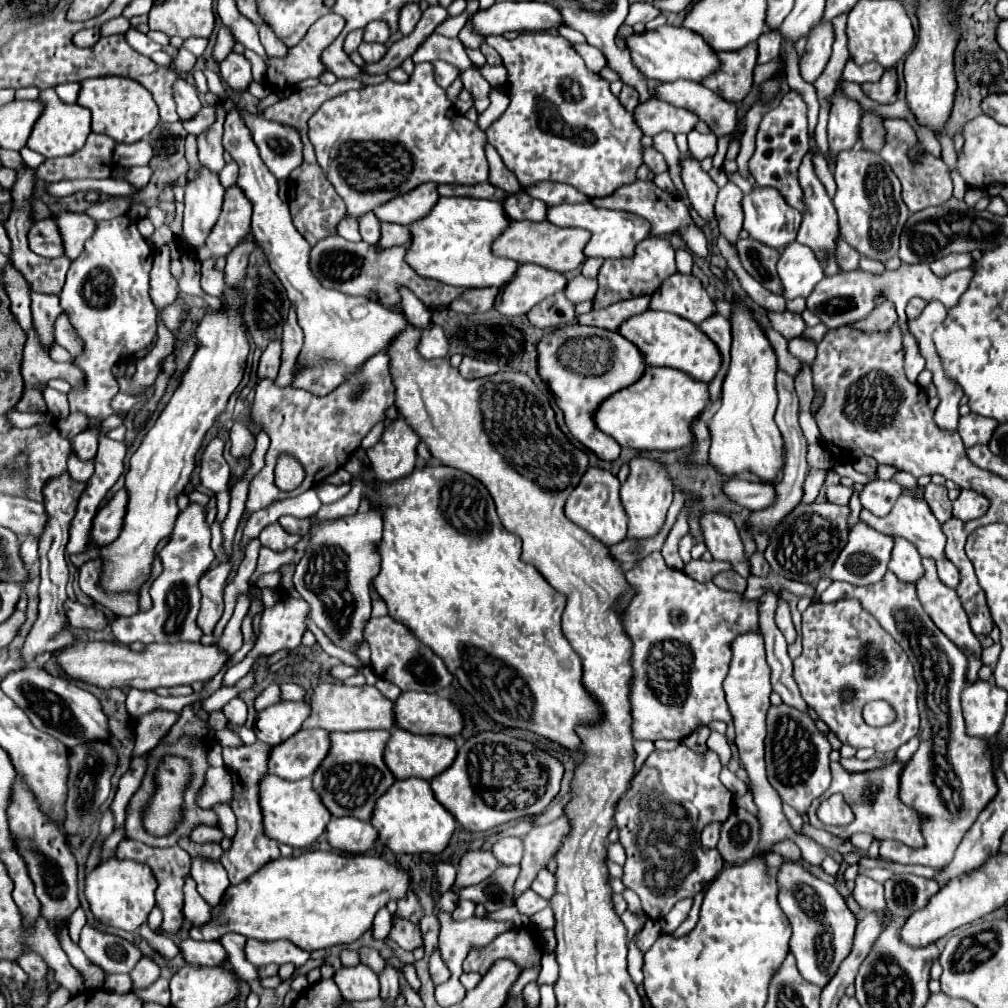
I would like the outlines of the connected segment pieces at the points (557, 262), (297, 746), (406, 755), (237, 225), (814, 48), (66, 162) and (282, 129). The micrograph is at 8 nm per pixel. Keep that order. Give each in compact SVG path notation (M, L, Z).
M547 219L541 222L528 222L528 220L516 221L511 220L508 224L508 230L504 230L504 234L500 234L500 238L496 238L496 242L492 242L492 252L496 256L502 258L510 258L518 264L538 264L538 266L546 266L554 272L570 272L576 270L584 260L584 246L588 242L590 234L588 230L582 228L560 228L550 224Z
M300 730L286 742L272 748L268 758L268 774L276 774L284 780L308 778L314 774L328 750L330 740L326 730Z
M392 730L388 746L384 750L384 762L392 770L396 780L406 778L424 778L432 780L440 772L444 772L456 758L456 744L448 736L416 736L404 730Z
M236 184L230 186L226 190L220 218L212 228L212 234L208 234L208 242L204 242L200 250L192 250L196 258L200 262L204 262L204 258L216 258L216 260L224 258L232 250L232 246L236 246L240 238L248 234L250 216L252 216L252 202L248 202L240 186Z
M820 22L820 26L816 26L816 30L812 30L812 34L808 36L806 54L800 58L800 74L806 82L812 84L822 74L824 66L830 60L832 44L834 44L832 22Z
M90 134L84 148L72 156L50 158L36 168L36 178L44 182L110 178L114 170L112 148L116 142L104 134Z
M242 110L242 116L252 130L252 138L264 164L280 182L286 182L290 172L302 162L304 144L300 140L300 132L292 126L276 124L264 118L252 118L246 110Z

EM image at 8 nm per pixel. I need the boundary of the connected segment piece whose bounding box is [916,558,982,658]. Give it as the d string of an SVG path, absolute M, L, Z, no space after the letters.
M926 558L926 560L922 560L922 564L924 564L924 568L926 568L926 574L924 574L924 578L920 578L920 580L916 582L916 594L918 594L918 600L922 602L924 610L930 614L932 622L934 622L960 650L964 650L966 654L972 654L972 656L980 658L980 656L982 656L982 646L980 646L978 638L972 634L972 628L968 626L968 616L964 614L964 608L962 608L962 604L960 604L960 598L958 598L956 590L952 590L952 588L948 588L948 586L944 586L944 584L940 582L940 578L938 578L938 574L936 574L936 564L934 564L934 560L928 560L928 558Z

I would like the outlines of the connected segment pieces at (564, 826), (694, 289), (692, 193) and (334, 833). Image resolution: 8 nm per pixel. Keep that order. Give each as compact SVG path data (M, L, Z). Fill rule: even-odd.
M560 816L558 820L534 828L530 834L522 838L524 842L524 858L520 862L520 876L514 886L514 900L526 892L536 874L546 868L546 864L556 856L556 850L562 846L564 838L568 836L568 830L572 830L566 816Z
M672 274L668 282L664 282L652 294L652 310L664 310L678 314L680 318L690 320L692 324L704 322L712 314L718 314L714 300L704 290L702 282L692 274Z
M684 158L682 160L682 180L686 194L692 202L692 208L704 218L704 220L714 220L714 204L716 204L716 194L718 186L714 180L700 168L700 162L696 158Z
M332 818L332 822L328 822L326 840L340 852L360 854L372 848L376 830L370 826L370 822L360 822L356 818Z

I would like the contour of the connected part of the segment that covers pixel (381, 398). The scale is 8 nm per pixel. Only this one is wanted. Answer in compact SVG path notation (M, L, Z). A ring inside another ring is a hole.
M380 352L374 358L370 358L360 374L362 382L354 382L354 380L358 380L358 376L356 378L350 376L348 382L344 382L338 390L334 390L332 394L324 398L318 398L304 390L294 390L292 386L276 388L274 380L268 380L268 378L256 384L252 416L260 424L260 428L268 432L270 450L266 454L266 466L250 482L250 492L246 500L248 514L264 506L270 506L272 502L284 500L290 494L296 496L320 484L334 470L338 470L340 466L348 462L348 458L360 448L362 438L378 422L386 420L386 410L394 406L394 392L396 392L396 388L392 386L390 354ZM280 454L294 456L306 472L304 482L292 492L282 492L274 484L274 466Z

